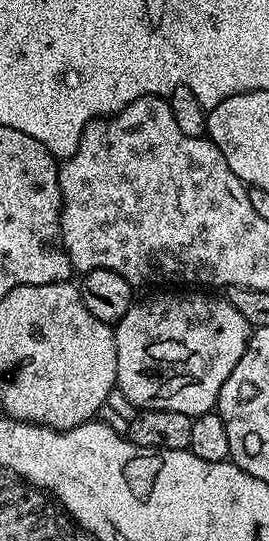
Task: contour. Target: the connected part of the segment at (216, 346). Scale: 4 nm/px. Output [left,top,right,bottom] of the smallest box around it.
[115,291,251,417]

